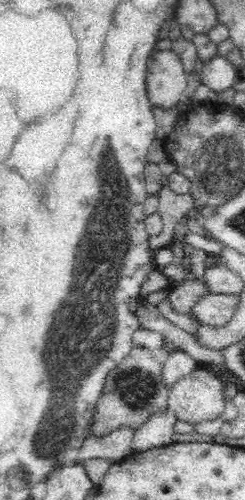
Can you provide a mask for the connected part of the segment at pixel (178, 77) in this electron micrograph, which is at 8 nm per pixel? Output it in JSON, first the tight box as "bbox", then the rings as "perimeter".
{"bbox":[147,48,187,108],"perimeter":[[[155,48],[147,61],[148,96],[153,106],[162,108],[173,107],[183,95],[187,87],[186,71],[180,56],[171,48],[163,51]]]}

